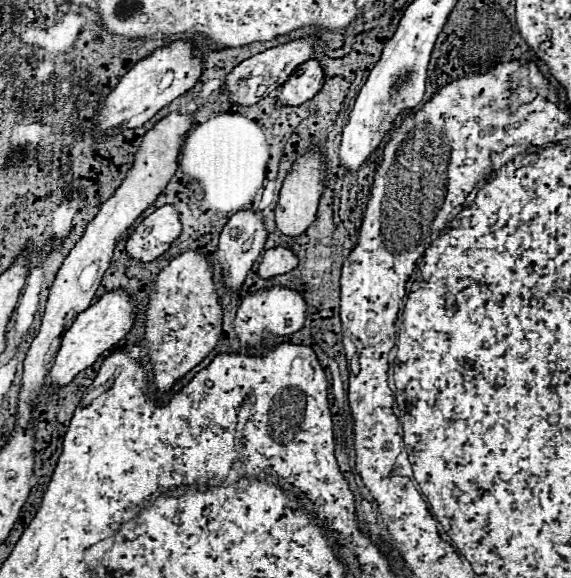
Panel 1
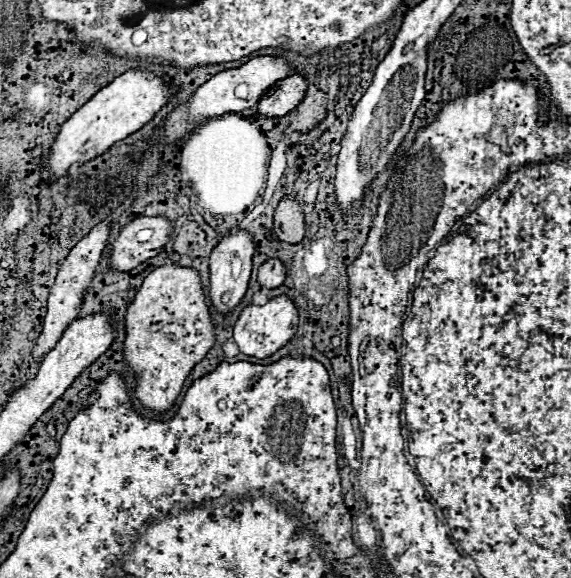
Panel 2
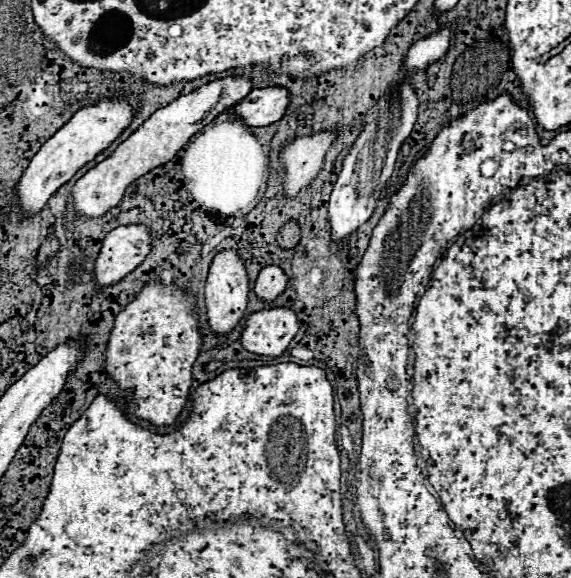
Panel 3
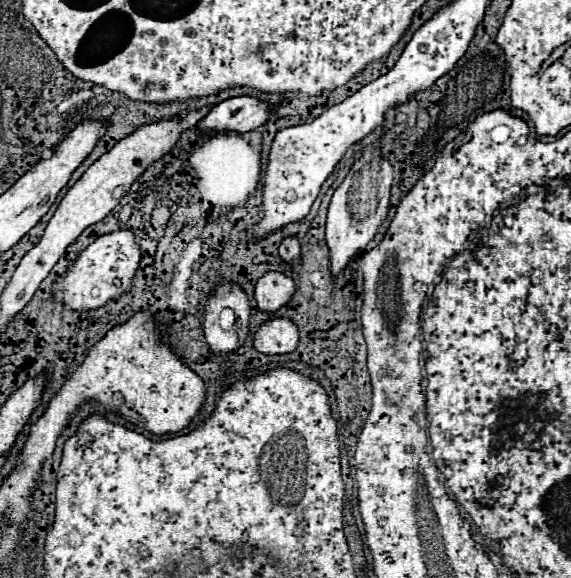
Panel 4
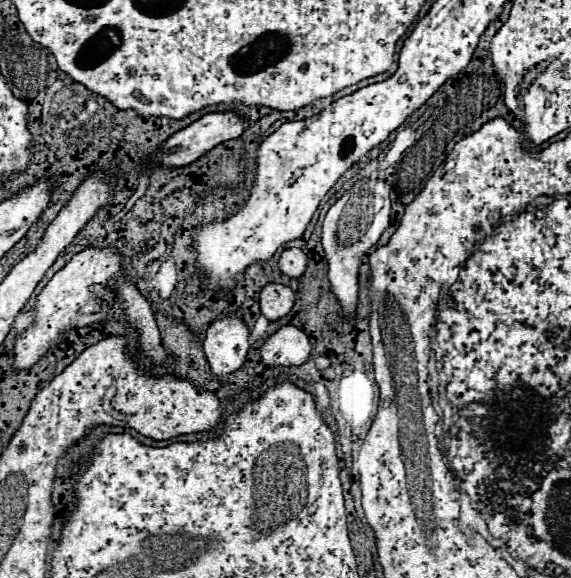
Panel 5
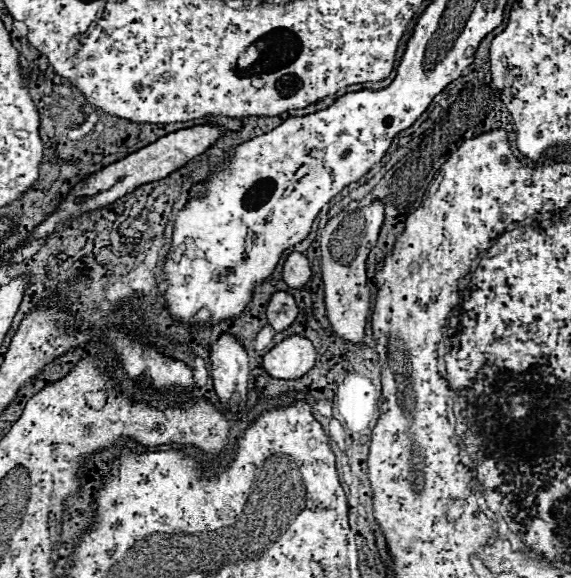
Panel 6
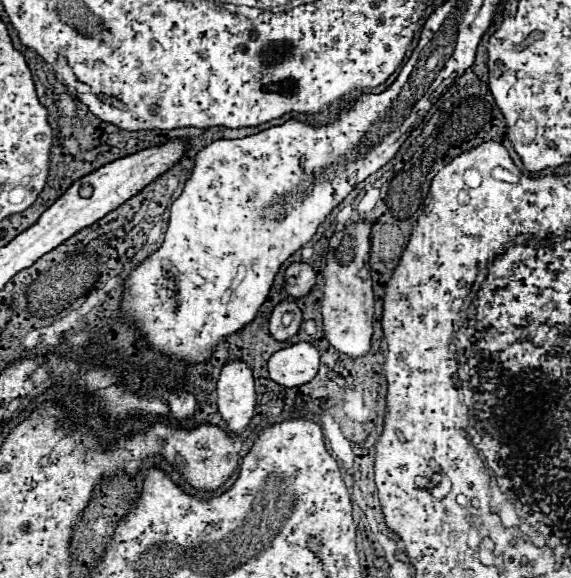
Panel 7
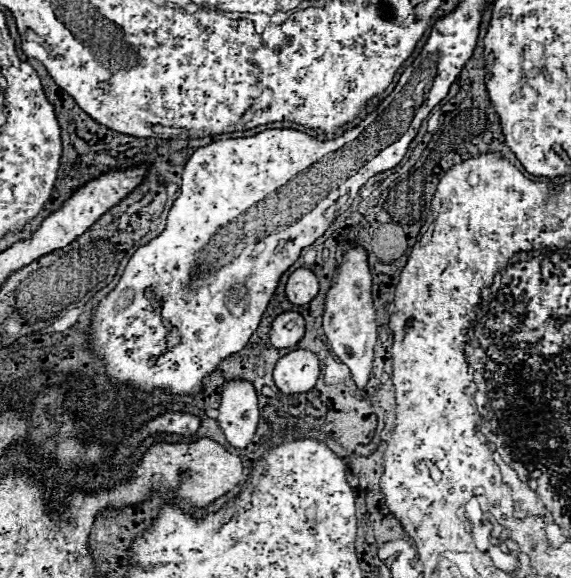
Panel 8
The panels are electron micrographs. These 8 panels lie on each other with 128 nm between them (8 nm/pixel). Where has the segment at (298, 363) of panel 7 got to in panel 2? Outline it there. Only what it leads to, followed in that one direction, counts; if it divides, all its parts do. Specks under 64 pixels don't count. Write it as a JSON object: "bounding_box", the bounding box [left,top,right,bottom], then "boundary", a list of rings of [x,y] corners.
{"bounding_box":[234,296,298,358],"boundary":[[[278,296],[266,302],[264,306],[254,306],[254,304],[246,306],[234,326],[234,340],[242,354],[268,358],[290,342],[290,338],[296,334],[296,328],[298,328],[298,310],[294,308],[290,298]]]}

